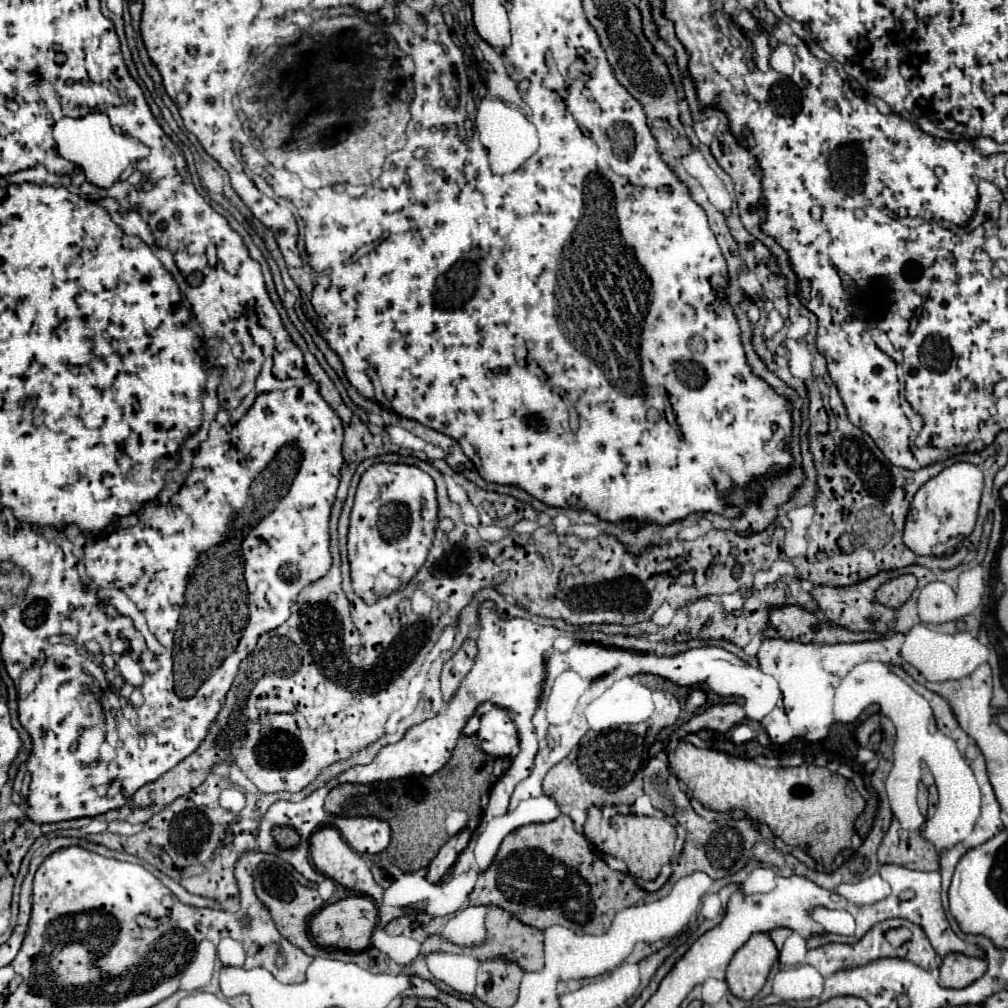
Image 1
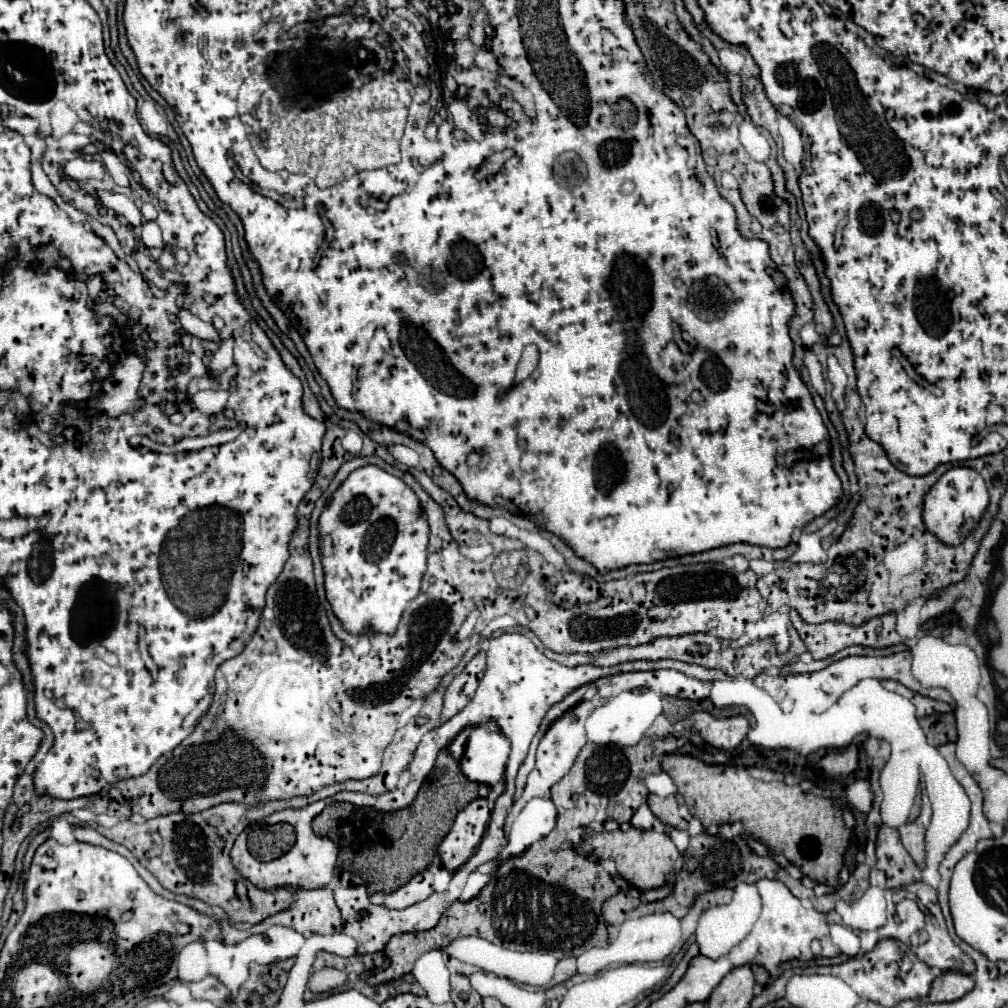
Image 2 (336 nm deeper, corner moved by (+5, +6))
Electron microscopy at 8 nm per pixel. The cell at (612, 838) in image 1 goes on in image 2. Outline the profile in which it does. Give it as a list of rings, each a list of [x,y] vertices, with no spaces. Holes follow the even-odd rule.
[[[633,826],[627,832],[623,830],[589,832],[589,836],[583,842],[583,848],[585,852],[595,852],[599,860],[613,860],[617,864],[619,876],[623,876],[639,890],[651,890],[663,886],[665,874],[673,872],[675,862],[679,858],[679,850],[667,834],[655,830],[639,830]]]

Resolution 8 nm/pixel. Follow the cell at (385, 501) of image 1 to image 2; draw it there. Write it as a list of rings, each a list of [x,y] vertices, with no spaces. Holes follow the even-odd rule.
[[[377,466],[357,468],[339,486],[339,490],[325,506],[319,518],[319,532],[321,532],[319,548],[325,570],[327,600],[331,602],[333,612],[341,620],[343,628],[349,630],[351,634],[361,632],[393,634],[397,630],[405,606],[419,594],[421,578],[427,568],[429,526],[415,492],[401,478]]]

